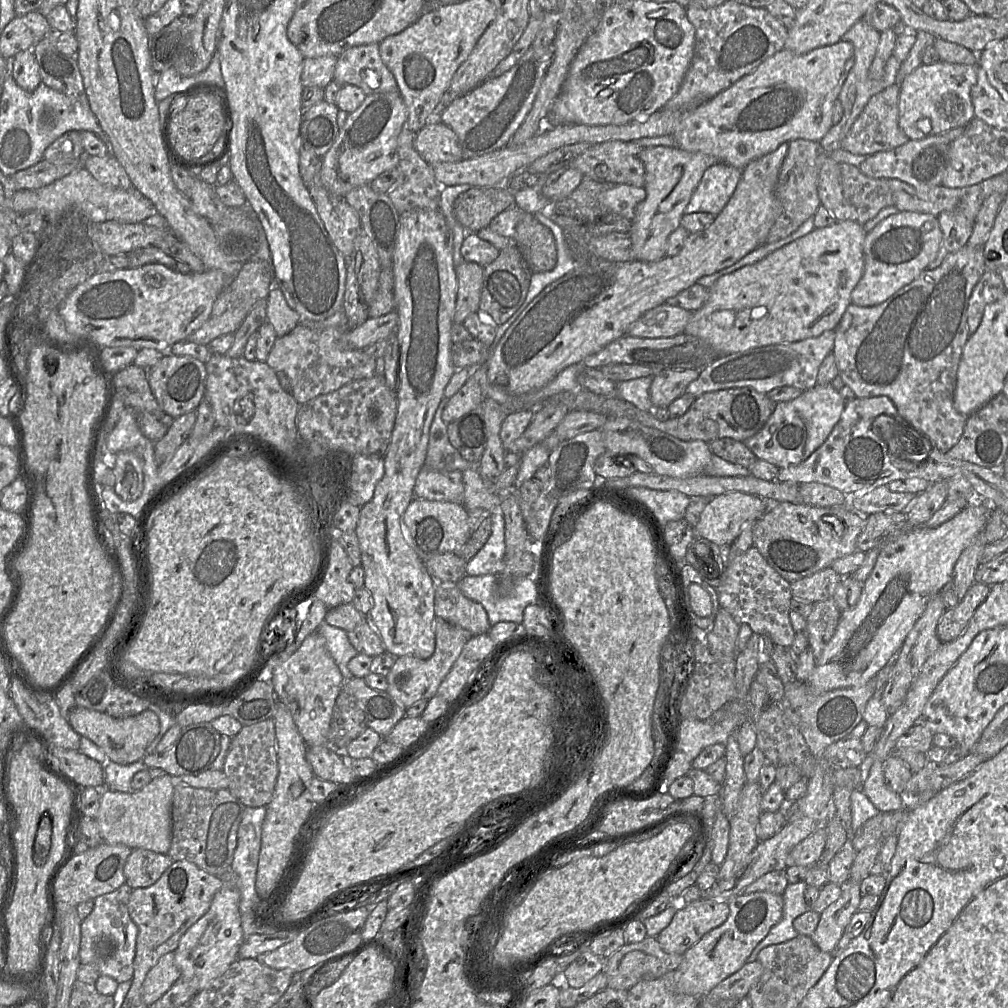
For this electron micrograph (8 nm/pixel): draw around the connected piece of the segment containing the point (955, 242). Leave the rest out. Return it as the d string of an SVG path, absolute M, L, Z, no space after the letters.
M944 211L937 218L942 231L942 241L936 257L927 269L938 267L949 253L966 245L974 228L975 220L969 220L959 211Z

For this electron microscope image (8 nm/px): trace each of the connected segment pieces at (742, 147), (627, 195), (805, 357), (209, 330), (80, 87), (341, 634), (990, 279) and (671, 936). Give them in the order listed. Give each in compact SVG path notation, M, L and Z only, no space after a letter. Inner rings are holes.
M840 40L805 54L796 54L784 48L712 99L688 110L671 134L675 146L688 152L713 156L717 162L742 170L749 162L773 152L784 142L798 138L819 142L833 125L833 104L853 64L854 47L848 41Z
M619 184L604 189L598 195L598 201L605 211L619 214L629 220L633 220L638 203L646 197L644 187L635 187L627 184Z
M835 329L804 340L757 347L733 354L717 355L712 362L699 370L698 377L686 389L686 393L699 397L706 392L729 388L748 387L759 393L792 386L801 391L817 385L819 367L825 357L833 352Z
M253 259L245 262L230 285L227 286L216 299L212 308L211 317L201 328L188 336L187 340L208 346L212 340L221 335L234 334L255 304L259 300L268 297L272 287L273 265L265 261Z
M50 30L32 48L42 83L80 102L85 109L91 109L76 57L67 56L56 49L60 34Z
M325 622L320 624L316 632L325 639L326 648L338 665L342 676L345 679L353 678L354 676L348 669L348 662L357 656L358 651L349 641L347 632Z
M996 270L984 272L973 288L968 302L967 327L970 335L978 329L985 307L1000 299L1006 292L1004 283Z
M700 898L689 904L681 904L670 924L657 940L668 954L683 955L706 933L722 925L729 916L727 901Z

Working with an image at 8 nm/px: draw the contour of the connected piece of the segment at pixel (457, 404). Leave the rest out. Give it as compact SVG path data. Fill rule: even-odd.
M470 377L460 390L447 402L442 419L449 424L478 408L482 403L482 391L474 377Z

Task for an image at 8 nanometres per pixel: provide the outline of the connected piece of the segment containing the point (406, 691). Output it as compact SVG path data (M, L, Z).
M437 616L433 621L433 630L435 632L435 650L431 657L427 659L409 655L397 657L386 676L387 692L404 708L412 706L419 700L429 700L437 695L441 682L459 657L465 644L473 636L469 631Z

